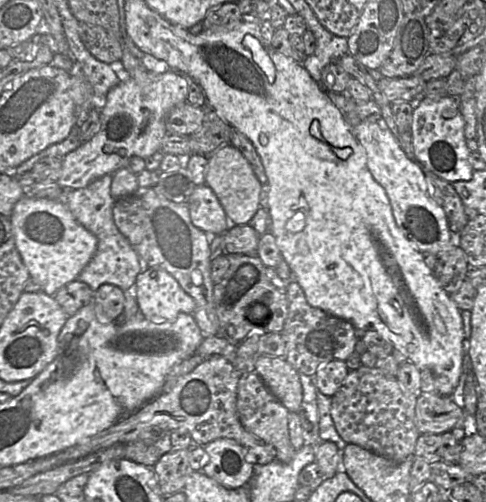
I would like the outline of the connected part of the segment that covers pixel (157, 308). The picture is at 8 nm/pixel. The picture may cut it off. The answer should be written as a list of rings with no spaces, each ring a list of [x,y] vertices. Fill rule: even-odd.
[[[149,266],[137,275],[135,283],[139,310],[152,322],[173,321],[180,313],[195,310],[195,300],[162,268]]]

